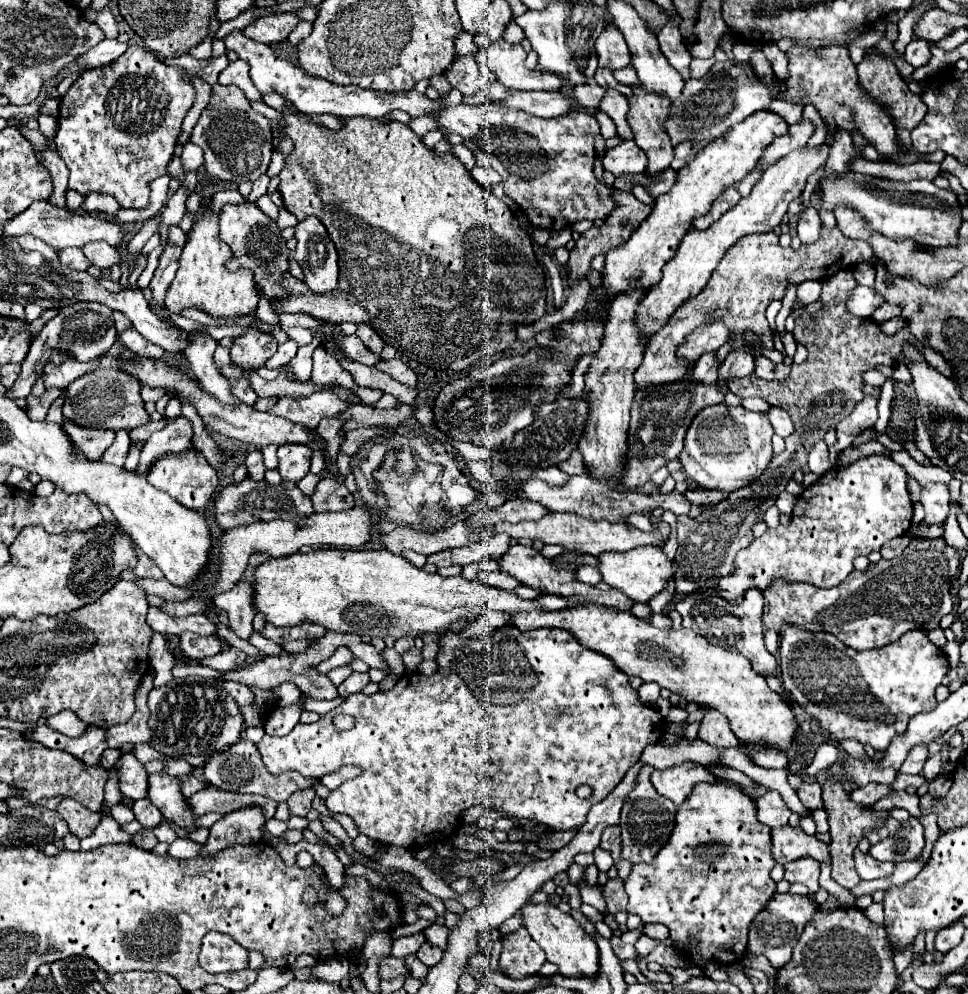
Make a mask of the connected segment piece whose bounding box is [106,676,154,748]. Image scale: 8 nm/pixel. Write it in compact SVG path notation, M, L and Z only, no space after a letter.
M152 676L144 678L144 682L140 682L140 688L136 692L136 712L134 712L134 716L126 724L114 726L112 730L106 730L108 748L120 748L124 744L136 744L136 742L150 742L152 730L148 728L146 696L152 688L154 688Z

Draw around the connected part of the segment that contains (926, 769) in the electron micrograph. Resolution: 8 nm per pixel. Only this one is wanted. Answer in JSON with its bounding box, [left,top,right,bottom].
[923,753,941,783]

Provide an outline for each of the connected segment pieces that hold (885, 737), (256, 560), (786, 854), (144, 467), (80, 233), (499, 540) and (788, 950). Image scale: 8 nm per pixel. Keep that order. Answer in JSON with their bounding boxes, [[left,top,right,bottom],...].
[[780,624,948,750],[214,554,268,640],[772,826,830,866],[136,416,192,474],[4,200,124,250],[428,534,510,566],[748,894,818,970]]

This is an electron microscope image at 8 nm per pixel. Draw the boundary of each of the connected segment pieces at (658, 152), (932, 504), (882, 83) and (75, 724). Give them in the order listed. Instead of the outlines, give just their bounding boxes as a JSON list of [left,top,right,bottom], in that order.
[[628,86,674,178],[920,484,950,524],[858,50,926,150],[46,710,88,738]]

